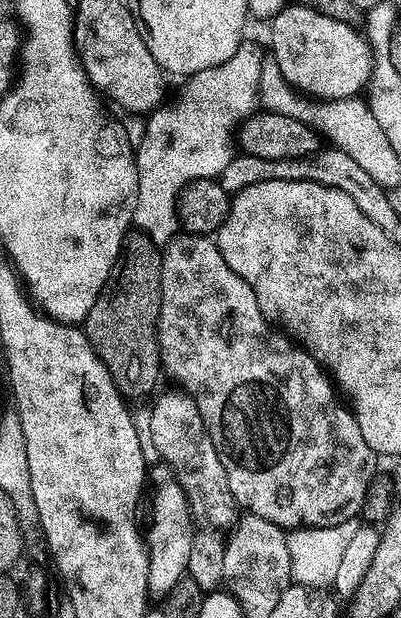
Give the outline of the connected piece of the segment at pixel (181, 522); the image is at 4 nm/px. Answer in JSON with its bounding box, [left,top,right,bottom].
[143,466,195,594]

